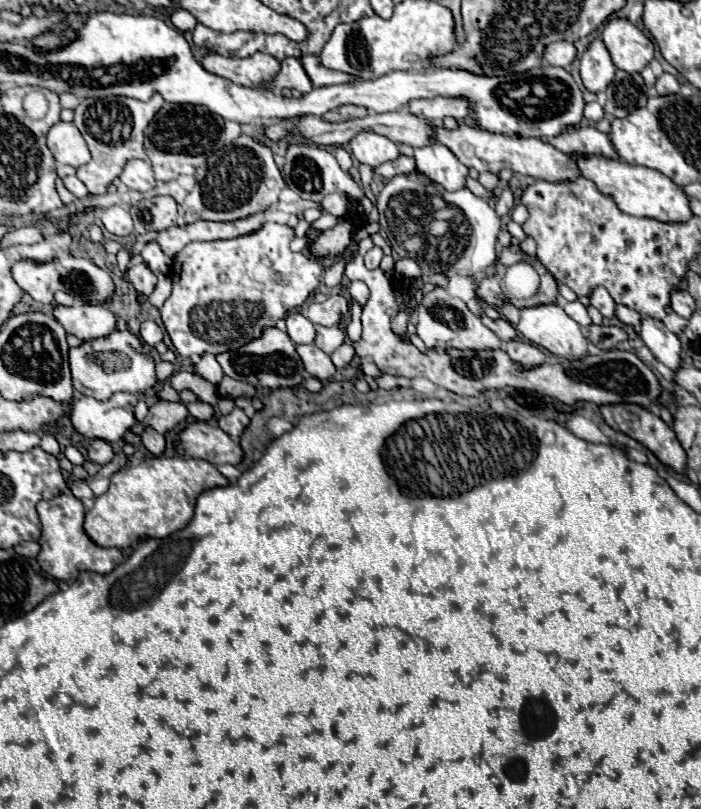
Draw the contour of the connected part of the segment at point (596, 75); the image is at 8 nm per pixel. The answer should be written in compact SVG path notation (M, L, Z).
M602 38L590 42L586 52L580 56L580 76L590 92L604 92L614 78L616 66Z

